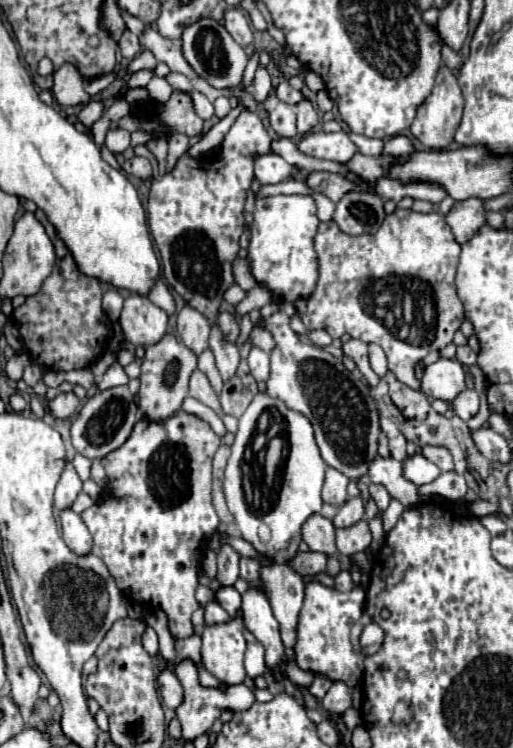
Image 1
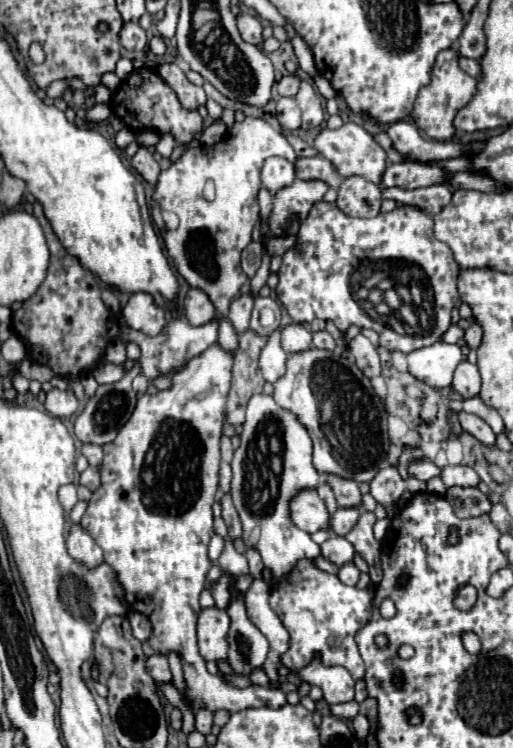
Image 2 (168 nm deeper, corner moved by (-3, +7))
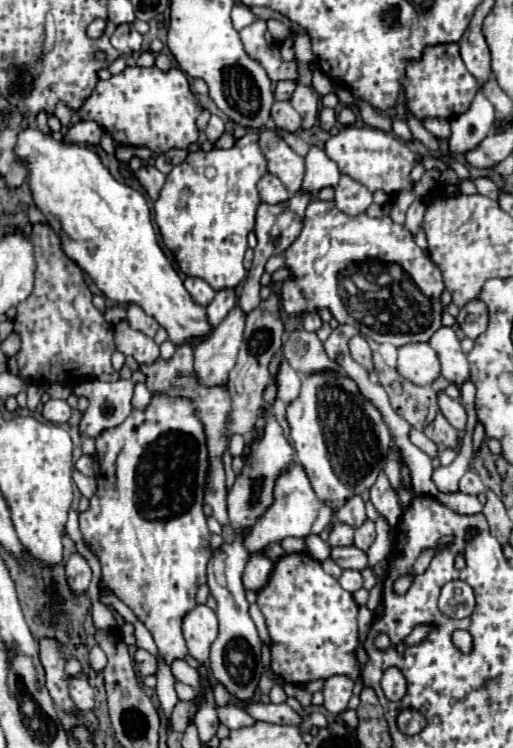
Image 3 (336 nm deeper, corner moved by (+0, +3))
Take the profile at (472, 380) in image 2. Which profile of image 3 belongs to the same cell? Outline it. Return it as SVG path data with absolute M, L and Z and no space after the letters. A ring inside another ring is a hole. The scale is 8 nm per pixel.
M441 326L429 340L429 346L437 352L439 360L441 360L441 374L461 386L465 380L469 380L469 364L467 364L467 356L461 352L459 340L453 332L453 328Z

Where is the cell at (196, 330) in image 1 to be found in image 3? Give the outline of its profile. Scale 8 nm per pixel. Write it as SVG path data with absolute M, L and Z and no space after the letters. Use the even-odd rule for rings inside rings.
M193 276L185 278L185 288L193 296L193 300L203 306L207 306L215 296L215 290L203 278L193 278Z

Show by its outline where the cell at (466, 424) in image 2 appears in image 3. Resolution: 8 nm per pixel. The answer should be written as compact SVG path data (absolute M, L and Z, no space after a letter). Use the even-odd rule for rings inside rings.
M439 392L437 400L439 400L439 408L441 408L443 416L449 420L449 424L463 432L465 422L467 422L467 414L465 414L463 404L459 400L455 400L455 398L449 398L445 392Z

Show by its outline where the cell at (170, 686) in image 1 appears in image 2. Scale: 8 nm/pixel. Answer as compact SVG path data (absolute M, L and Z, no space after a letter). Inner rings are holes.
M164 654L150 656L148 662L146 662L146 668L148 668L150 676L152 676L156 682L172 684L172 674L170 674L170 668L168 668L168 658L166 658Z

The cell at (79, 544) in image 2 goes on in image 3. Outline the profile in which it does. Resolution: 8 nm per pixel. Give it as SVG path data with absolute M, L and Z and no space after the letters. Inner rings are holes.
M79 552L71 554L69 562L65 564L65 572L67 572L67 584L69 584L71 592L83 594L91 582L91 568Z

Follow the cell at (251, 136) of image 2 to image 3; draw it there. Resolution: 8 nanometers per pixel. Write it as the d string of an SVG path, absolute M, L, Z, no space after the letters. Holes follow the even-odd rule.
M247 132L231 150L189 152L187 160L167 174L161 196L155 202L155 222L185 276L203 278L215 290L239 286L247 276L243 254L247 250L247 232L253 230L255 210L261 202L257 182L267 172L265 164L257 134ZM207 166L217 170L213 178L205 176Z

